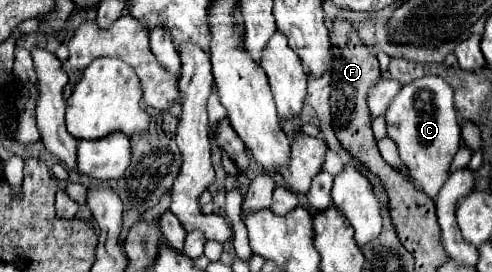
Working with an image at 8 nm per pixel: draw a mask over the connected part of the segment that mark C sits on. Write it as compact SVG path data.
M426 75L402 85L384 113L388 137L398 145L400 157L408 165L414 183L432 199L438 197L438 191L448 179L450 161L460 147L460 123L452 97L452 87L444 79Z

